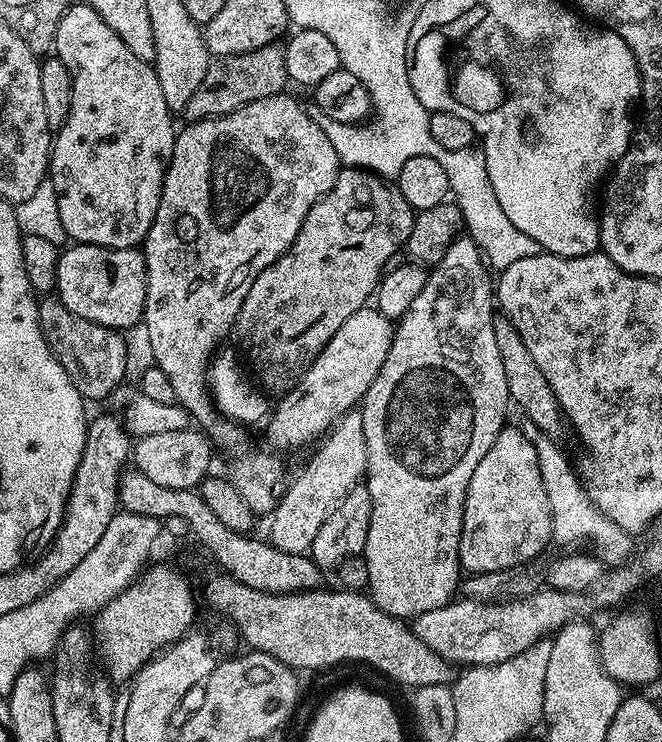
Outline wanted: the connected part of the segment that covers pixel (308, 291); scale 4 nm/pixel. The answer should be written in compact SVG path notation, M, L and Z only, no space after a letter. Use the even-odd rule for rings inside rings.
M341 167L332 189L306 214L298 238L268 267L254 278L250 294L242 302L242 310L234 325L234 336L244 347L244 356L256 371L255 379L265 393L291 392L300 375L314 358L338 334L338 326L373 299L381 276L389 267L392 255L403 249L414 226L414 210L402 198L395 183L362 168Z

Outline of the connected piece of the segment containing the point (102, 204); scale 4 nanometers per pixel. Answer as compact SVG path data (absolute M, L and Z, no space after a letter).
M87 2L73 3L62 18L56 35L54 56L64 63L66 70L70 70L72 79L72 109L64 125L55 133L52 154L48 158L50 181L57 194L58 215L62 220L62 226L65 227L67 239L77 244L93 244L103 248L135 248L143 245L146 234L154 222L154 214L158 214L158 202L162 198L164 185L164 170L168 159L172 156L172 147L178 131L177 125L172 125L174 113L166 106L166 98L162 98L162 86L158 86L156 69L149 61L138 58L138 54L133 54L130 46L126 46L126 42L122 42L122 38L118 38L118 34L114 34L114 30L106 26L106 22L102 22L102 14L98 14L98 10L94 10Z

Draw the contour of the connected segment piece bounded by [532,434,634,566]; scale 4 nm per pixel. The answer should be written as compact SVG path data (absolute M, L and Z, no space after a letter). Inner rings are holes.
M543 434L532 436L532 445L538 454L538 466L542 470L542 486L546 486L546 499L550 502L550 518L552 519L552 540L560 544L576 546L579 540L593 540L596 543L594 555L604 561L605 565L615 566L624 563L633 555L633 535L622 530L618 522L610 522L598 506L586 494L577 469L568 461L567 456L556 445L553 437Z

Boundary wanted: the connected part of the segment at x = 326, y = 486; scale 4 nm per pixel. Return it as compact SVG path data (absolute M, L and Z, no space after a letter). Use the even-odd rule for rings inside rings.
M353 410L341 416L323 437L322 443L324 445L305 462L300 477L285 487L283 496L270 514L270 543L284 552L307 553L322 522L326 522L326 514L330 514L334 505L365 479L368 451L359 411Z

